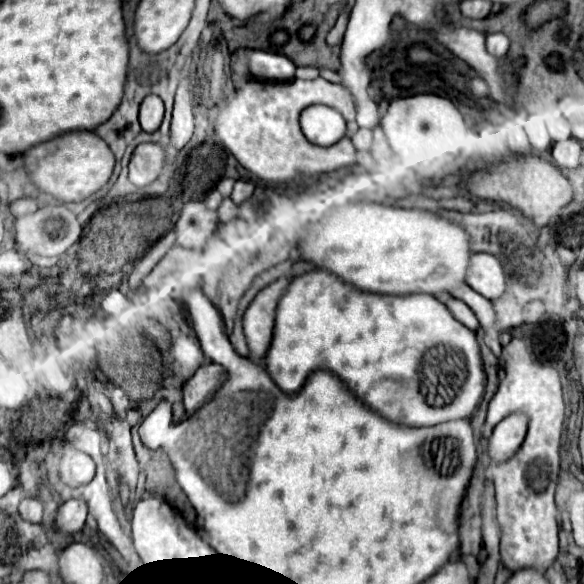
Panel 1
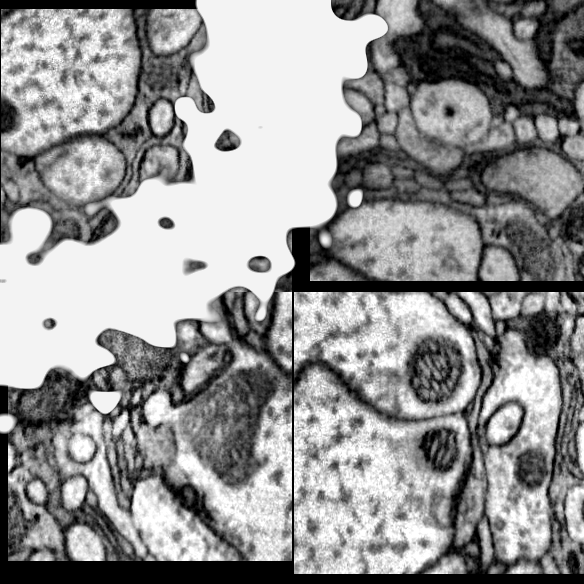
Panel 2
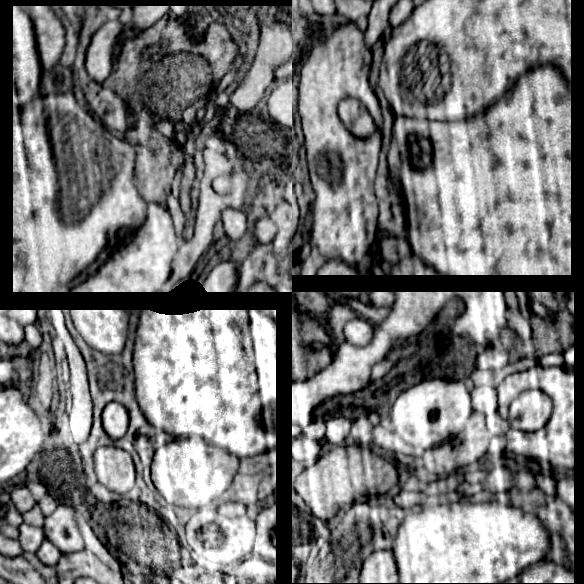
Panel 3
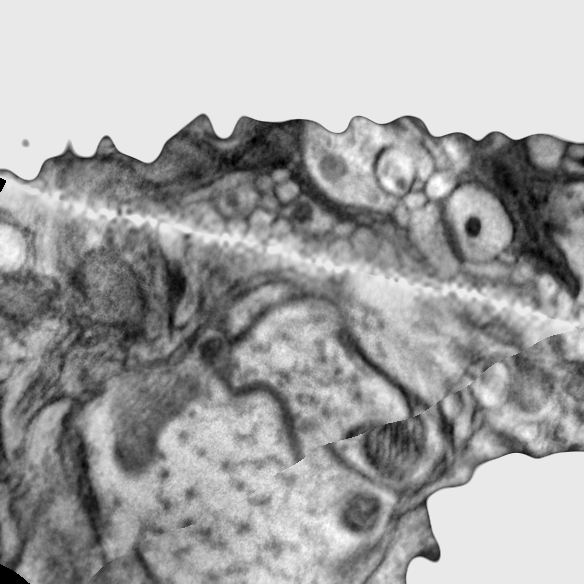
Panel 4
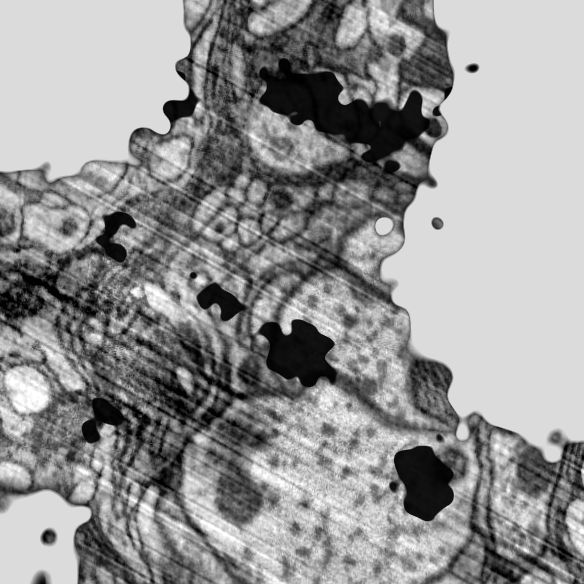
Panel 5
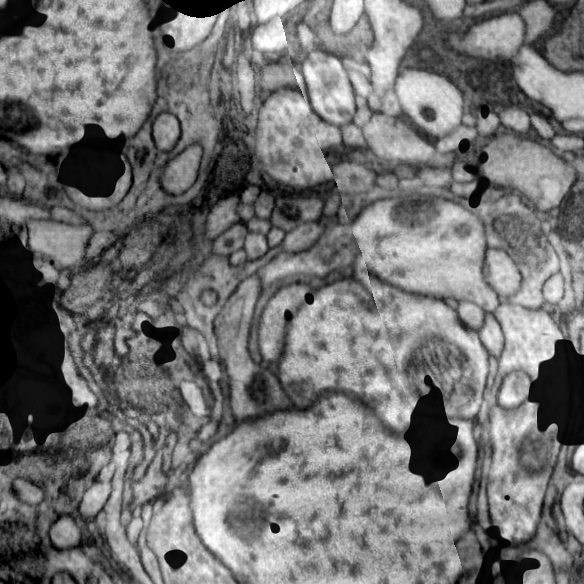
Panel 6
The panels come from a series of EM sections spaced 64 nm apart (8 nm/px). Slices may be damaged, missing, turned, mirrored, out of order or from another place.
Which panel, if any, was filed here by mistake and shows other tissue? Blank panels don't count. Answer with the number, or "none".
none

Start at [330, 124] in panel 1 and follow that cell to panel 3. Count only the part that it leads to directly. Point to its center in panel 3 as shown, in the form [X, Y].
[531, 409]

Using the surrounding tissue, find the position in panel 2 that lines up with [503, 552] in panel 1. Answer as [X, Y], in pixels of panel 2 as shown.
[496, 546]

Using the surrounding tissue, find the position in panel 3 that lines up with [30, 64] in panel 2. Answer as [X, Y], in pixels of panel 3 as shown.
[246, 366]

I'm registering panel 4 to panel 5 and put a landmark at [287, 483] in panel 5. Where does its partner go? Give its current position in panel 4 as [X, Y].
[186, 466]

